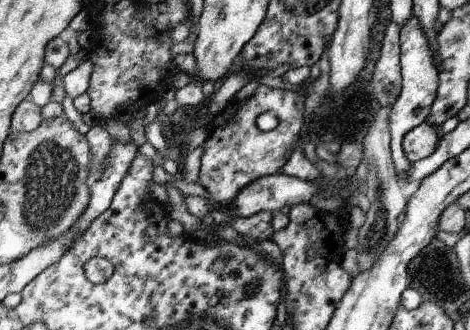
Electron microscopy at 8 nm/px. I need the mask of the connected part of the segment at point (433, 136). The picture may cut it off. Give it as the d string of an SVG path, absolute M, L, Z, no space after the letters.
M426 122L410 130L402 140L402 149L410 163L431 156L439 145L439 129L428 125Z

